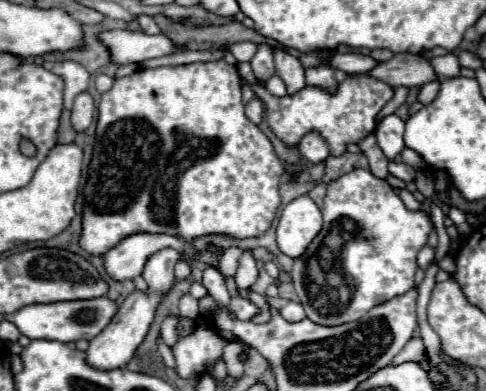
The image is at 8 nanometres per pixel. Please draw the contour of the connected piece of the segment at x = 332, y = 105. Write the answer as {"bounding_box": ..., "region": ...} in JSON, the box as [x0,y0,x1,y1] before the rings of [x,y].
{"bounding_box":[238,63,394,155],"region":[[[238,63],[238,73],[244,85],[248,85],[266,103],[268,125],[286,145],[296,145],[308,131],[318,131],[326,139],[332,155],[342,155],[348,143],[358,143],[370,135],[376,129],[378,113],[394,97],[394,89],[372,75],[348,75],[332,95],[320,87],[306,85],[294,95],[274,97],[264,89],[264,85],[256,83],[250,63]]]}

